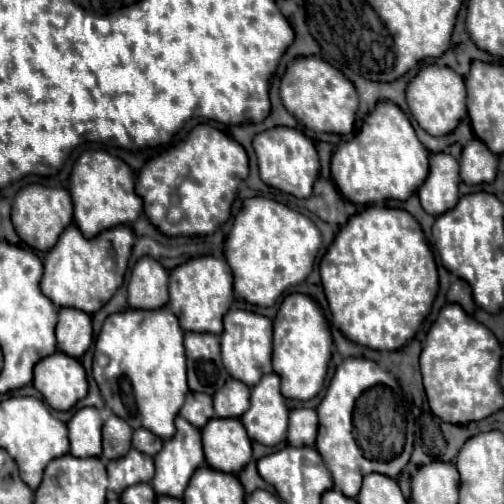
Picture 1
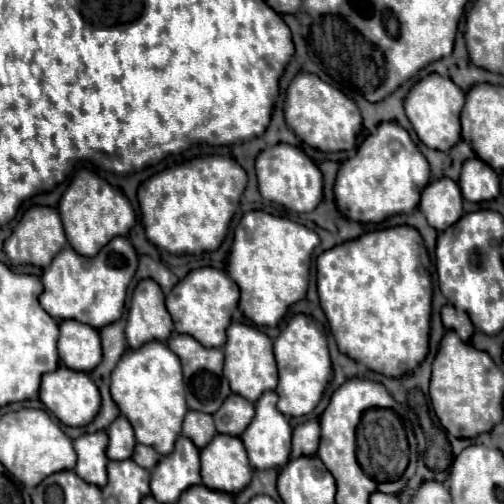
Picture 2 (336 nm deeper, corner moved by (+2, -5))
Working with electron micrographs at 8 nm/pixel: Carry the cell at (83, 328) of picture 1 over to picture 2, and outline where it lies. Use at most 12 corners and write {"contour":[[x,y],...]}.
{"contour":[[62,320],[58,352],[68,368],[92,372],[102,360],[98,330]]}

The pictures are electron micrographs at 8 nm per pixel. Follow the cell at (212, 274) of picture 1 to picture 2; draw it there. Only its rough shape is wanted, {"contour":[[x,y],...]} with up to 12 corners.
{"contour":[[192,270],[166,296],[174,330],[222,346],[238,286]]}

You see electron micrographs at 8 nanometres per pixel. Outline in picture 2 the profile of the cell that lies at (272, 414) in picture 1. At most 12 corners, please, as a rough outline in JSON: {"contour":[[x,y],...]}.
{"contour":[[278,394],[256,400],[256,416],[240,436],[256,470],[290,460],[292,426]]}

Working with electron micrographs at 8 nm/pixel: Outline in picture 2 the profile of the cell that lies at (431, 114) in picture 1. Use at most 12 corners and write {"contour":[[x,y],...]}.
{"contour":[[428,74],[404,108],[418,138],[434,150],[460,140],[464,92]]}

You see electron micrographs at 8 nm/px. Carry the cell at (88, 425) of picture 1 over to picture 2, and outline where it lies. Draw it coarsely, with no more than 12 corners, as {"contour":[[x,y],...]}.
{"contour":[[104,430],[74,440],[74,472],[88,484],[106,484]]}

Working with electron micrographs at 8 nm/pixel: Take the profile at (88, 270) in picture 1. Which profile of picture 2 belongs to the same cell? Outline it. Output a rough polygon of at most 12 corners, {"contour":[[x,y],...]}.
{"contour":[[124,236],[94,258],[66,246],[42,274],[54,320],[100,330],[136,272]]}

